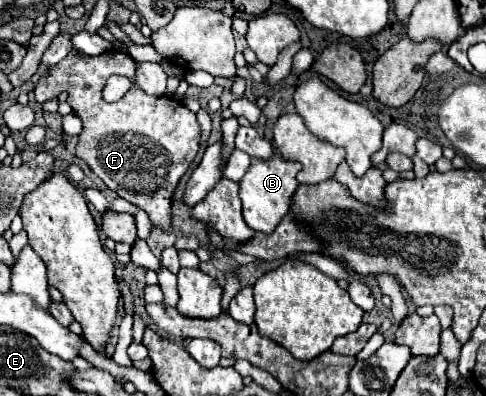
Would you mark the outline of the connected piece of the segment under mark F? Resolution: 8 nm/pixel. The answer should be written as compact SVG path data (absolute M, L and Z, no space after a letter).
M74 48L70 56L56 68L48 68L46 76L38 80L35 99L42 104L53 98L53 88L66 90L68 104L84 124L76 156L120 198L142 208L154 226L168 228L174 184L178 184L198 154L200 126L196 114L174 98L148 96L138 86L132 86L118 102L104 104L102 88L112 74L134 78L136 62L120 50L88 56Z

